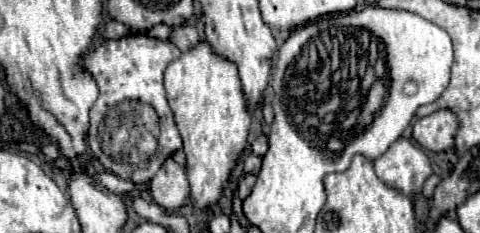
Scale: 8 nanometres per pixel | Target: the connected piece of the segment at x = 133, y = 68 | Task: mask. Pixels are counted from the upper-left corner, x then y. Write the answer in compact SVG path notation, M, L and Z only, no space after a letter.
M127 35L121 39L111 39L111 41L103 41L97 49L89 51L83 59L81 59L81 67L95 79L97 87L99 87L99 99L91 109L91 129L87 135L87 143L93 151L93 155L101 161L101 165L109 171L109 157L103 155L99 141L97 141L97 125L101 123L105 111L109 105L115 105L123 99L131 99L131 101L141 101L141 103L149 103L157 115L159 115L159 127L161 127L161 135L159 135L159 149L153 157L153 167L163 165L163 161L167 157L171 157L177 149L183 147L181 143L181 135L177 131L177 125L173 121L173 113L171 107L167 103L165 97L165 89L163 89L163 73L167 69L167 65L177 59L181 55L181 51L171 43L171 41L161 41L149 35Z

